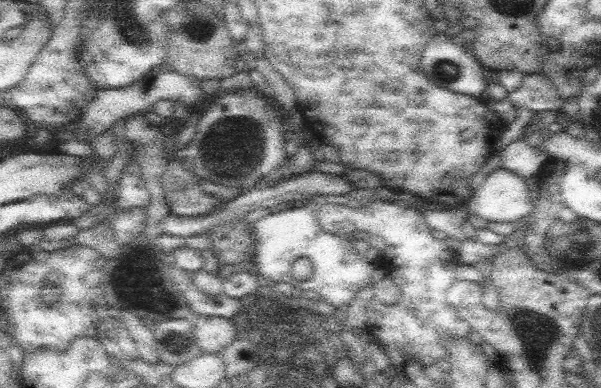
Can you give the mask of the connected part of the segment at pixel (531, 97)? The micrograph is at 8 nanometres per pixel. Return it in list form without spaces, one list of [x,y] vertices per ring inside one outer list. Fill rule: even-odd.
[[[543,73],[525,75],[525,80],[519,88],[509,92],[507,97],[514,108],[529,108],[535,114],[543,111],[559,111],[564,102],[557,85]]]

